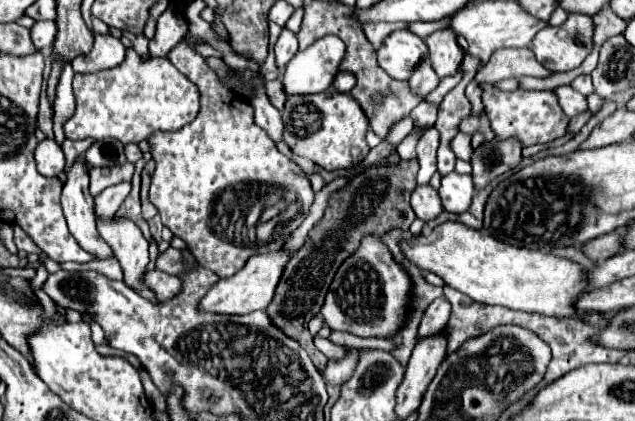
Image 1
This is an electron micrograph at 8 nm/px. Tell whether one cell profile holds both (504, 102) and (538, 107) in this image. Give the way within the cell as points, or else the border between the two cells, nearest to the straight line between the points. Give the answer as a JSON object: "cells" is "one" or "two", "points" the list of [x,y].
{"cells":"one","points":[[515,113],[534,107]]}

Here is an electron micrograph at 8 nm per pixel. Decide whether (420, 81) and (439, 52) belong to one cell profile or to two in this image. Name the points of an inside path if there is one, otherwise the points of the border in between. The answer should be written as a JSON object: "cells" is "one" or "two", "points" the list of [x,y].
{"cells":"two","points":[[428,56],[430,58],[432,67],[434,68],[434,71],[436,72],[436,75],[438,75],[439,78]]}

